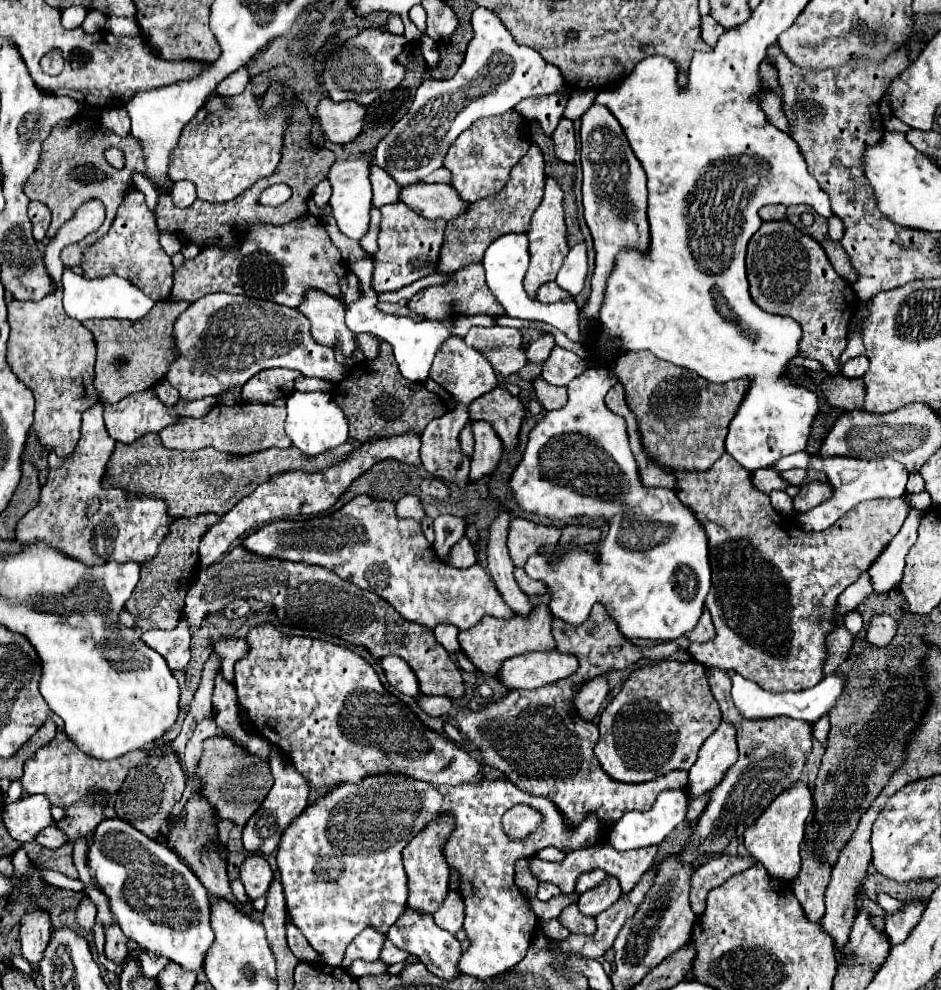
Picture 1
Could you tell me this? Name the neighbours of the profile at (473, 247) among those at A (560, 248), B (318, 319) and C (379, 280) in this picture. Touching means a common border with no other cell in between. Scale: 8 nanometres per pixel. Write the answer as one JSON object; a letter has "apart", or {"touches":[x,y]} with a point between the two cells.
{"A":{"touches":[538,205]},"B":"apart","C":{"touches":[440,247]}}

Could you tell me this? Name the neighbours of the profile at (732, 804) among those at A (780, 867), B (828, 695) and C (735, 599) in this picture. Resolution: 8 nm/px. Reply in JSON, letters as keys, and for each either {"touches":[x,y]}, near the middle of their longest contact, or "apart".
{"A":{"touches":[769,805]},"B":{"touches":[761,718]},"C":{"touches":[716,667]}}

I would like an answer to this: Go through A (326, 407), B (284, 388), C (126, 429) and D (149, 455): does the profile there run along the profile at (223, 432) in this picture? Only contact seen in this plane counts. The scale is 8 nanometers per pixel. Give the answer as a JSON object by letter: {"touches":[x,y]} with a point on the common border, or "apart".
{"A":{"touches":[284,426]},"B":{"touches":[255,403]},"C":{"touches":[187,416]},"D":{"touches":[218,449]}}

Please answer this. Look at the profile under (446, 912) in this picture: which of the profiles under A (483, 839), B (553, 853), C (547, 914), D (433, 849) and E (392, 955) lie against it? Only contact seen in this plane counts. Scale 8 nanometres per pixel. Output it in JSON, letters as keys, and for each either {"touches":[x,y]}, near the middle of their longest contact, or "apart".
{"A":{"touches":[464,910]},"B":"apart","C":"apart","D":{"touches":[441,902]},"E":"apart"}

